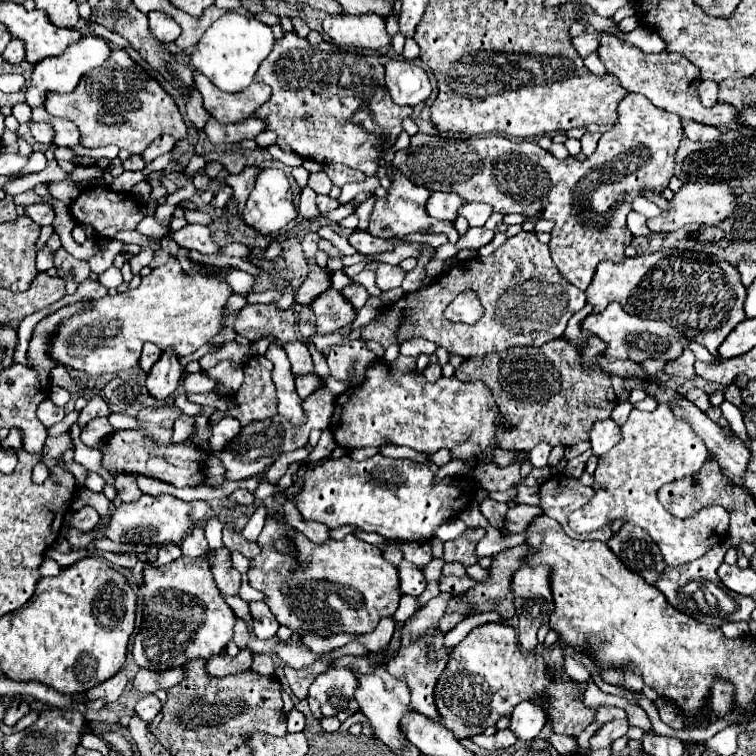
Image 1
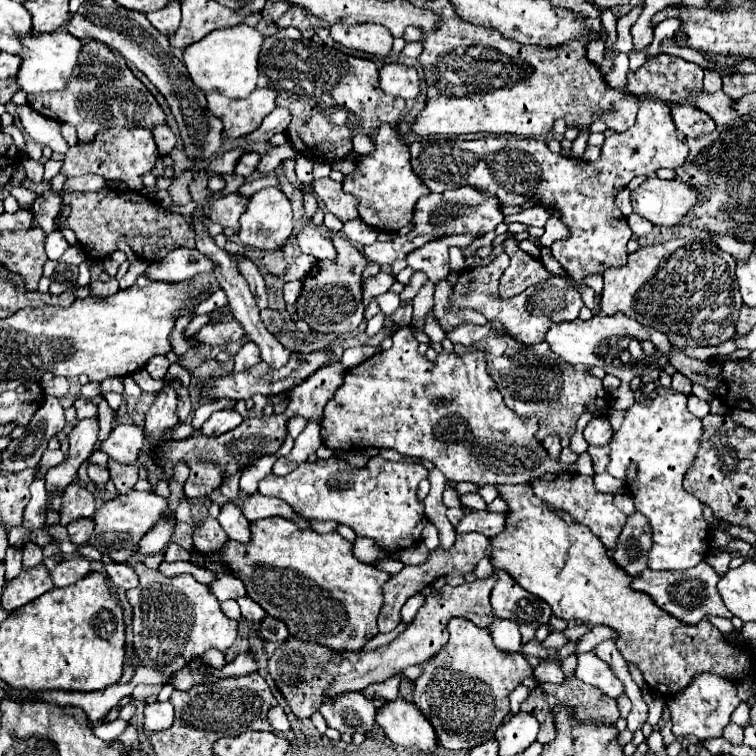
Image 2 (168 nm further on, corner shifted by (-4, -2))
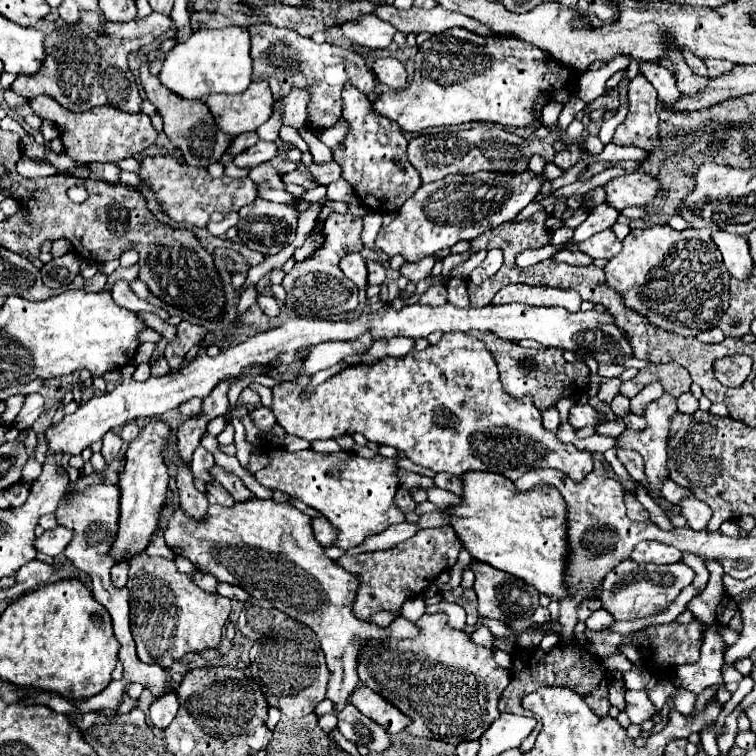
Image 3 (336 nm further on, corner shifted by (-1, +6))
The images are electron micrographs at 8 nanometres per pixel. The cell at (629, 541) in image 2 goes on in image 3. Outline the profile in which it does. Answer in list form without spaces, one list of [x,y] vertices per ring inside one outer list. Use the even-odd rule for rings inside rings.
[[[625,494],[625,506],[630,520],[646,521],[649,518],[649,512],[643,508],[643,504],[633,494]]]

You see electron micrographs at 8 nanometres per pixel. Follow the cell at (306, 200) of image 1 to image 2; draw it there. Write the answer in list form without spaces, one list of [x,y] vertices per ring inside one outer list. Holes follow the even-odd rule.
[[[302,154],[296,156],[296,176],[298,176],[298,182],[302,182],[304,186],[312,184],[314,178],[312,178],[312,160],[310,158],[306,158]]]

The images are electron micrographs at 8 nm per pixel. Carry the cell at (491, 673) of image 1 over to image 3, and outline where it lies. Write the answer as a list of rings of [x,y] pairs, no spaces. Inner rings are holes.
[[[443,612],[437,614],[423,614],[415,626],[419,634],[415,640],[397,640],[397,638],[383,638],[383,640],[369,640],[365,650],[357,658],[357,674],[363,686],[377,692],[389,704],[399,708],[405,716],[411,718],[407,734],[435,738],[447,744],[457,746],[459,742],[479,740],[479,736],[499,718],[497,700],[501,692],[511,682],[509,670],[501,668],[493,660],[493,650],[485,646],[477,646],[469,640],[463,630],[455,630],[447,624],[447,616]]]

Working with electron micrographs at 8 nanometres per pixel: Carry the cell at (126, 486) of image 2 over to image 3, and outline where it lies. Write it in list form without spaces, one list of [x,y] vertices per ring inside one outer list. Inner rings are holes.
[[[109,430],[103,438],[103,448],[101,448],[101,454],[103,454],[103,458],[105,458],[105,462],[107,464],[111,464],[119,454],[121,454],[121,438],[119,438],[119,434],[115,432],[115,430]]]

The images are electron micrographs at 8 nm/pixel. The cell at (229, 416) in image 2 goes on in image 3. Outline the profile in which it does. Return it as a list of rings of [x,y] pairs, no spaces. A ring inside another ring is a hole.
[[[193,398],[193,400],[187,400],[185,404],[181,404],[179,406],[179,412],[183,414],[183,416],[187,416],[187,418],[193,418],[193,416],[197,416],[199,412],[201,412],[201,400],[197,400],[197,398]]]

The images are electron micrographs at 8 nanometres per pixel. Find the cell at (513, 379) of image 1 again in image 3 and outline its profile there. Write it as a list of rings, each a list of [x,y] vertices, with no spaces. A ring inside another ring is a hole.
[[[485,332],[485,346],[489,348],[489,352],[493,354],[493,358],[495,358],[495,362],[497,362],[497,366],[499,366],[499,374],[501,374],[501,382],[503,382],[503,388],[511,394],[511,396],[515,396],[515,398],[519,398],[519,396],[525,396],[525,394],[531,394],[533,396],[533,402],[535,402],[535,406],[539,408],[539,410],[547,410],[549,406],[553,406],[553,404],[557,404],[561,398],[575,398],[575,396],[579,396],[581,392],[585,392],[585,386],[587,386],[587,372],[589,372],[589,368],[587,368],[587,364],[585,362],[573,362],[573,364],[569,364],[569,362],[565,362],[563,360],[563,354],[561,354],[561,350],[555,350],[555,348],[547,348],[547,350],[533,350],[533,348],[521,348],[519,344],[513,344],[513,342],[507,342],[507,340],[501,340],[501,338],[497,338],[495,334],[489,334],[489,332]],[[521,350],[533,350],[533,354],[529,356],[529,358],[525,358],[523,362],[521,362]]]

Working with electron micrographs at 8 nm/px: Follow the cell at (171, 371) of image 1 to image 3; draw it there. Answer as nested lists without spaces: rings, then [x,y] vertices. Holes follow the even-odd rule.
[[[151,422],[129,444],[129,450],[125,454],[125,468],[119,474],[117,482],[121,490],[121,500],[119,500],[121,518],[117,528],[117,540],[113,542],[113,548],[109,548],[109,556],[115,562],[131,560],[133,556],[137,556],[137,552],[143,552],[157,530],[157,518],[165,504],[167,482],[169,482],[169,472],[161,456],[167,440],[169,440],[169,426],[165,422]]]

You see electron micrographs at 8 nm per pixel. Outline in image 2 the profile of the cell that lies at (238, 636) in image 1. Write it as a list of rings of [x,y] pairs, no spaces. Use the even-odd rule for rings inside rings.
[[[226,600],[226,602],[222,602],[222,612],[224,612],[228,618],[236,620],[236,622],[240,622],[240,620],[242,620],[240,606],[238,606],[238,602],[236,602],[236,600]]]

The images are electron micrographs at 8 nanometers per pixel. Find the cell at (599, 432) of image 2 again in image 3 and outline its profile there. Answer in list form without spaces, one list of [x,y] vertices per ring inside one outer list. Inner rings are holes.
[[[573,404],[569,410],[569,424],[577,430],[583,426],[595,426],[597,424],[597,410],[591,408],[589,404]]]

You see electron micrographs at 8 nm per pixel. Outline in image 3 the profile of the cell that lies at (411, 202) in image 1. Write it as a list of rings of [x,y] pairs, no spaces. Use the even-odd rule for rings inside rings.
[[[345,84],[341,98],[341,118],[347,122],[349,132],[341,144],[331,148],[333,160],[343,168],[341,176],[353,186],[361,202],[373,212],[387,214],[399,210],[401,204],[421,186],[417,170],[407,160],[407,140],[401,128],[397,122],[375,114],[371,110],[371,100],[353,84]]]

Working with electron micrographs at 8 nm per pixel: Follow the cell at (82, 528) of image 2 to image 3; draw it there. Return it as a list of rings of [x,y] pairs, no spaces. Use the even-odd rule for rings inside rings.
[[[55,528],[55,530],[45,530],[39,538],[35,538],[35,548],[41,554],[47,556],[59,556],[63,552],[63,548],[69,544],[73,532],[67,528]]]

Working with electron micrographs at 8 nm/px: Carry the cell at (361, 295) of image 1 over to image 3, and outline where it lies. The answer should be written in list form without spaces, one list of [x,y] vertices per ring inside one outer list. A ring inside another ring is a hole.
[[[369,260],[367,262],[367,270],[369,270],[369,276],[367,276],[367,284],[369,286],[383,284],[383,280],[385,280],[385,268],[383,268],[383,264]]]

